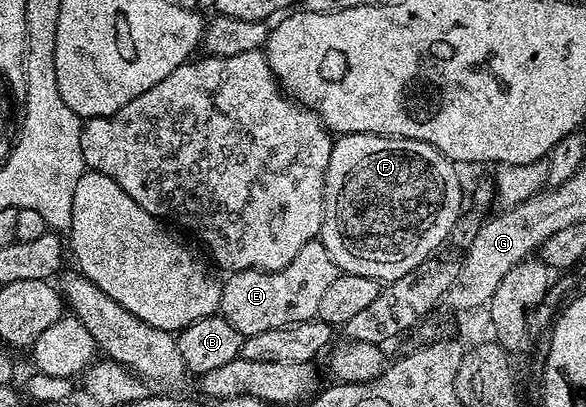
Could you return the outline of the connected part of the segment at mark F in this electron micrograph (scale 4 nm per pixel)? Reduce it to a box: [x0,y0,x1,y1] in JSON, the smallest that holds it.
[320,132,464,283]

